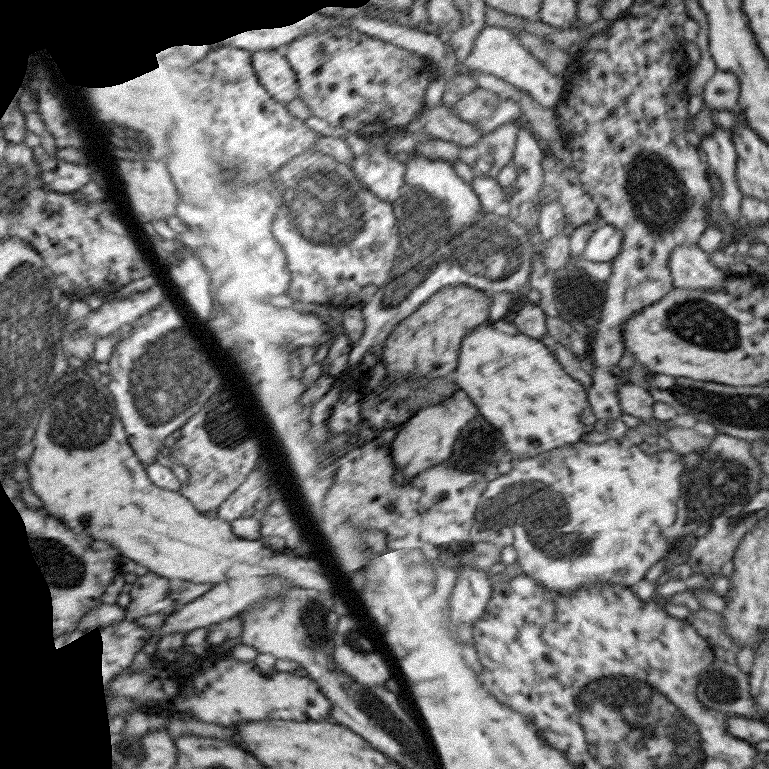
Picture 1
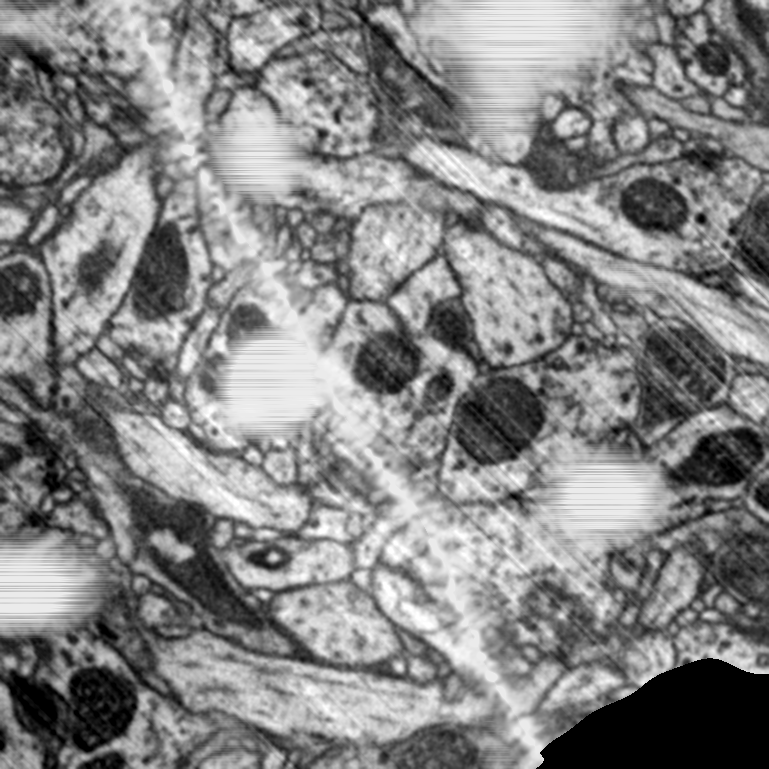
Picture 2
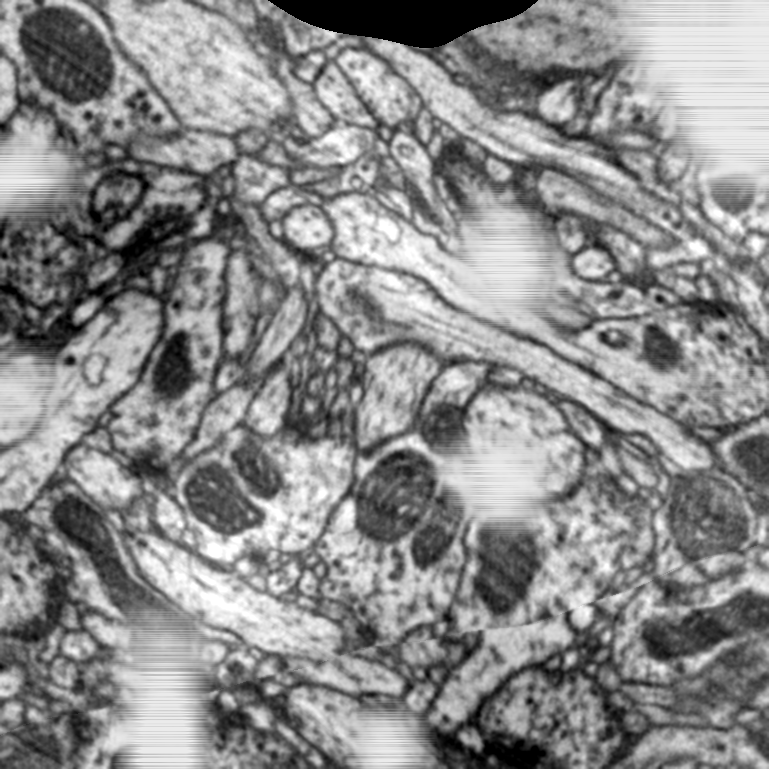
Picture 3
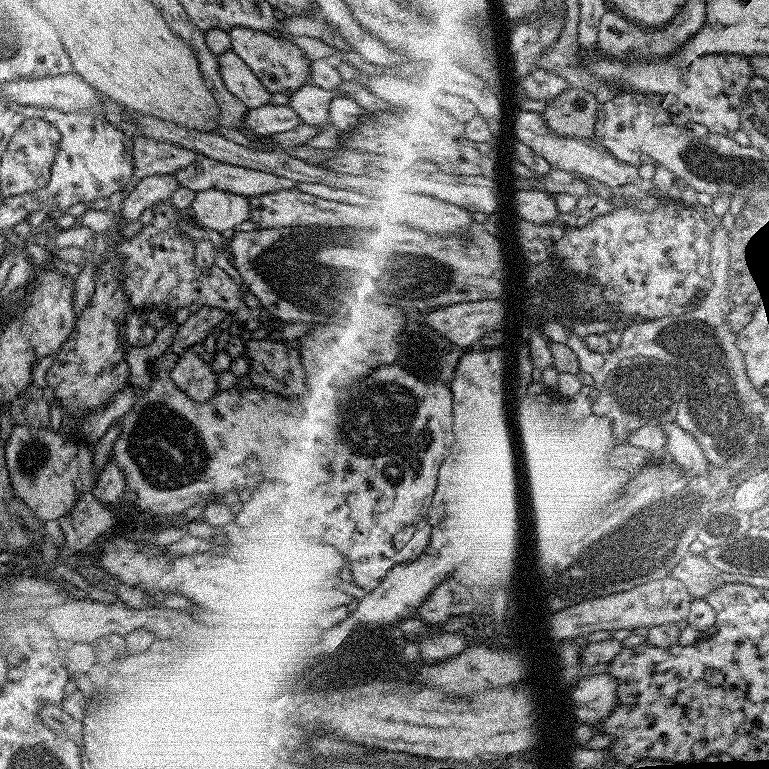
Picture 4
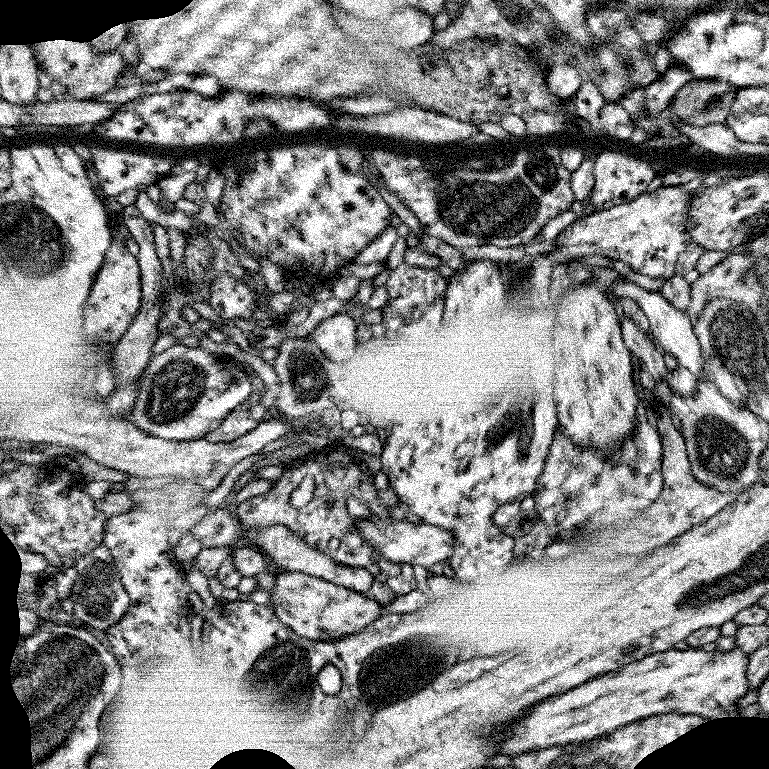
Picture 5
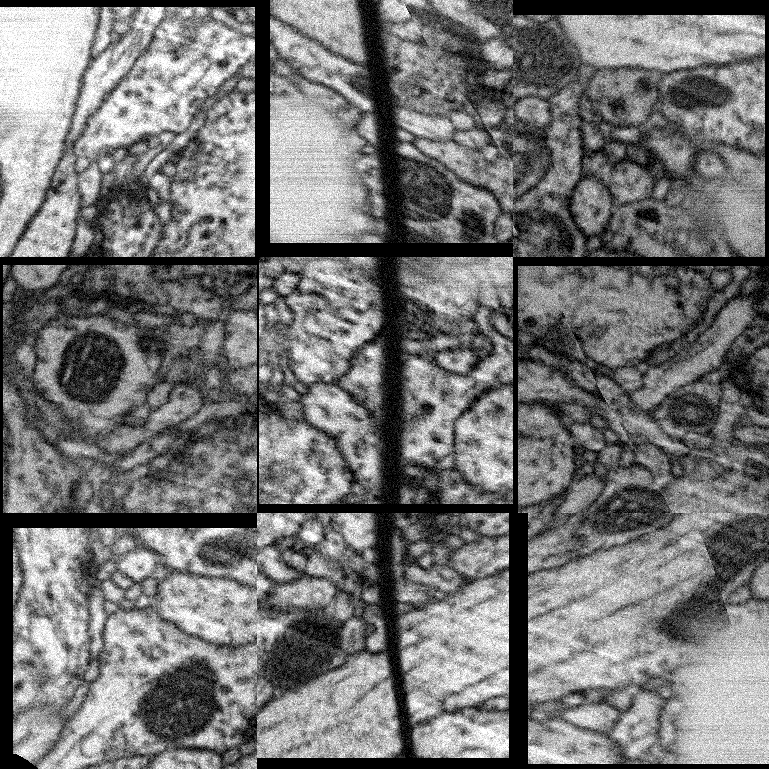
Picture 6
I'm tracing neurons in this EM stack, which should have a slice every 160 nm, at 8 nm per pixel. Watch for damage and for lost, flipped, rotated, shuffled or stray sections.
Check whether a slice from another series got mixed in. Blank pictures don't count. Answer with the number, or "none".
none

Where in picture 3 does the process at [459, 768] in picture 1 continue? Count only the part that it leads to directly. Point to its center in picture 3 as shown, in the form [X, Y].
[334, 724]

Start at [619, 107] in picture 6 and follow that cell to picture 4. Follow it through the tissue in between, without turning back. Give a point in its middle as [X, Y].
[570, 114]

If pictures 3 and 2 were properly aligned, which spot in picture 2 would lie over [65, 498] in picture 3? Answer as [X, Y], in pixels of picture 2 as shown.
[72, 403]

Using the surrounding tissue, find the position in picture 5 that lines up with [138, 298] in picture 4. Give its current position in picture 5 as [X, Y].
[277, 244]

